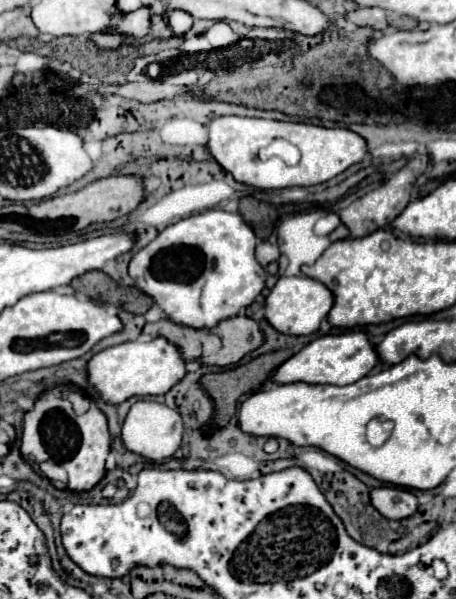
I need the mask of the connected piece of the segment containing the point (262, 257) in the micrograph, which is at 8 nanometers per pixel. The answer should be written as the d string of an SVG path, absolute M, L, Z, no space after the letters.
M272 234L268 240L260 242L256 246L256 260L260 262L260 266L268 266L270 262L274 262L280 256L280 250L276 246L276 236Z

